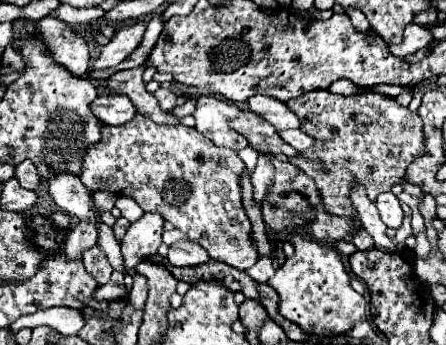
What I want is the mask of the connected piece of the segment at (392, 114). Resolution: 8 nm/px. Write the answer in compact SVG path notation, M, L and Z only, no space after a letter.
M364 89L350 97L332 95L330 91L308 91L290 99L286 105L298 115L300 129L314 139L314 145L296 157L290 157L290 163L314 179L326 213L352 221L352 233L348 237L352 239L362 231L358 211L350 201L352 183L358 181L364 185L372 203L376 203L380 193L402 183L406 167L416 157L426 155L424 123L418 113L400 107L394 97L374 89Z

